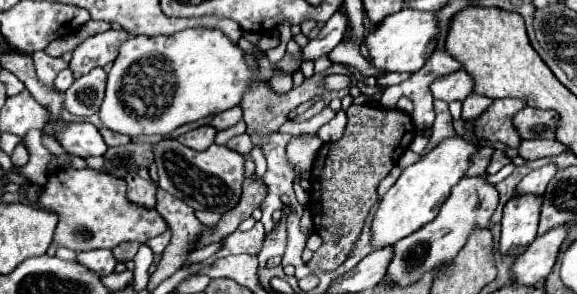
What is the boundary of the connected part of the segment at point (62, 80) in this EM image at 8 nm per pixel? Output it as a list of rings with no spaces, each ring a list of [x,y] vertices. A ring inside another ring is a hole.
[[[63,69],[59,75],[57,75],[57,79],[55,79],[55,89],[57,91],[67,91],[69,87],[71,87],[71,83],[75,81],[75,77],[73,77],[73,73],[69,71],[69,69]]]

